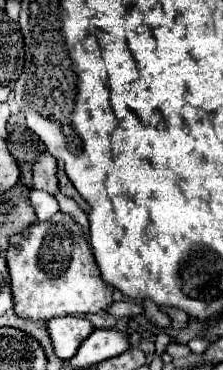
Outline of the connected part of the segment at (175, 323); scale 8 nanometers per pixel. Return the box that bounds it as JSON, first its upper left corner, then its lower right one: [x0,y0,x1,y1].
[159,307,187,329]

